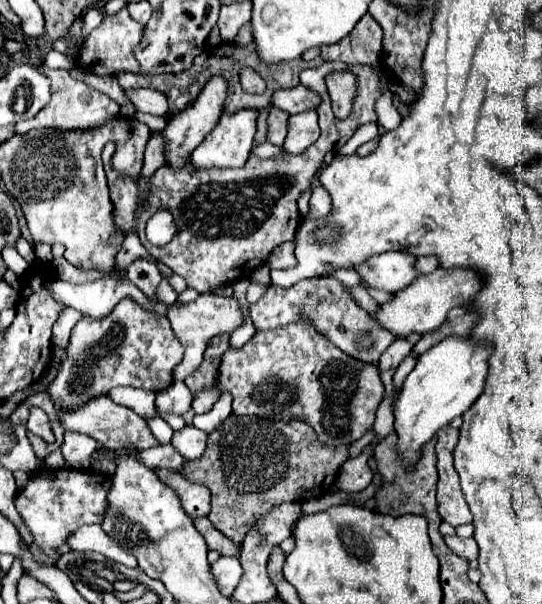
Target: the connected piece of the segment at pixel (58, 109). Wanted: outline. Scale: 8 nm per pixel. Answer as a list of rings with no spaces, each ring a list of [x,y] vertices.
[[[43,66],[43,74],[51,78],[51,100],[49,104],[35,116],[29,118],[27,122],[17,124],[17,134],[25,134],[29,130],[41,128],[59,128],[59,130],[87,130],[101,126],[105,120],[115,118],[119,114],[119,104],[111,100],[109,96],[93,90],[85,82],[79,82],[69,76],[67,70],[51,70]]]

